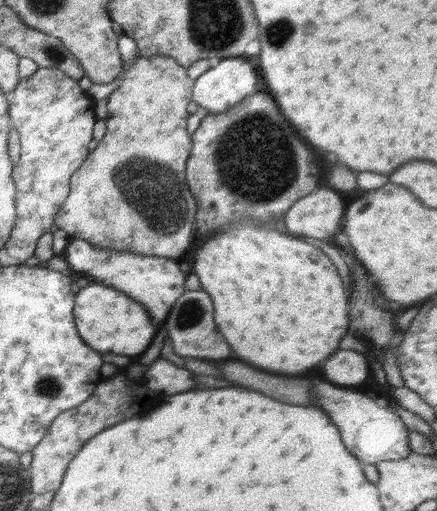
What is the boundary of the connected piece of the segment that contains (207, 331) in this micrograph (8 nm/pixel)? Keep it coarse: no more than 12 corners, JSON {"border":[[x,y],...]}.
{"border":[[203,289],[183,293],[165,325],[177,355],[227,359]]}

